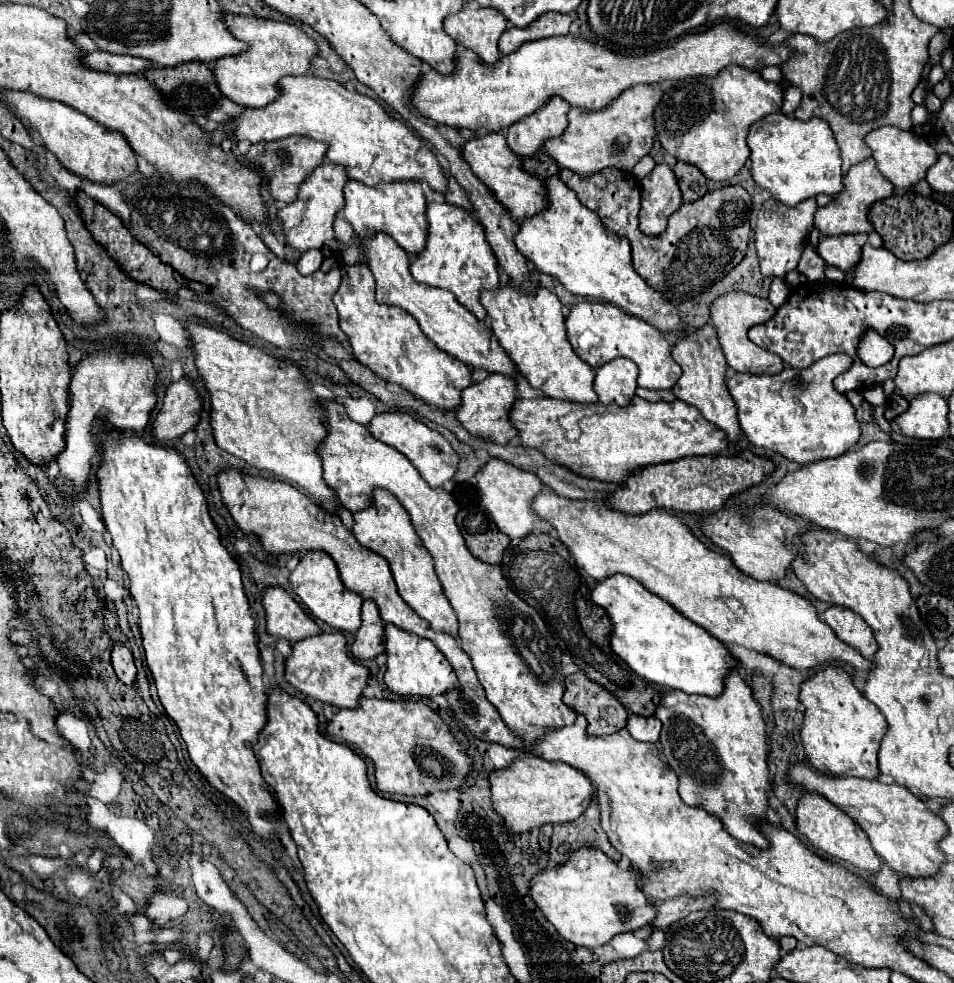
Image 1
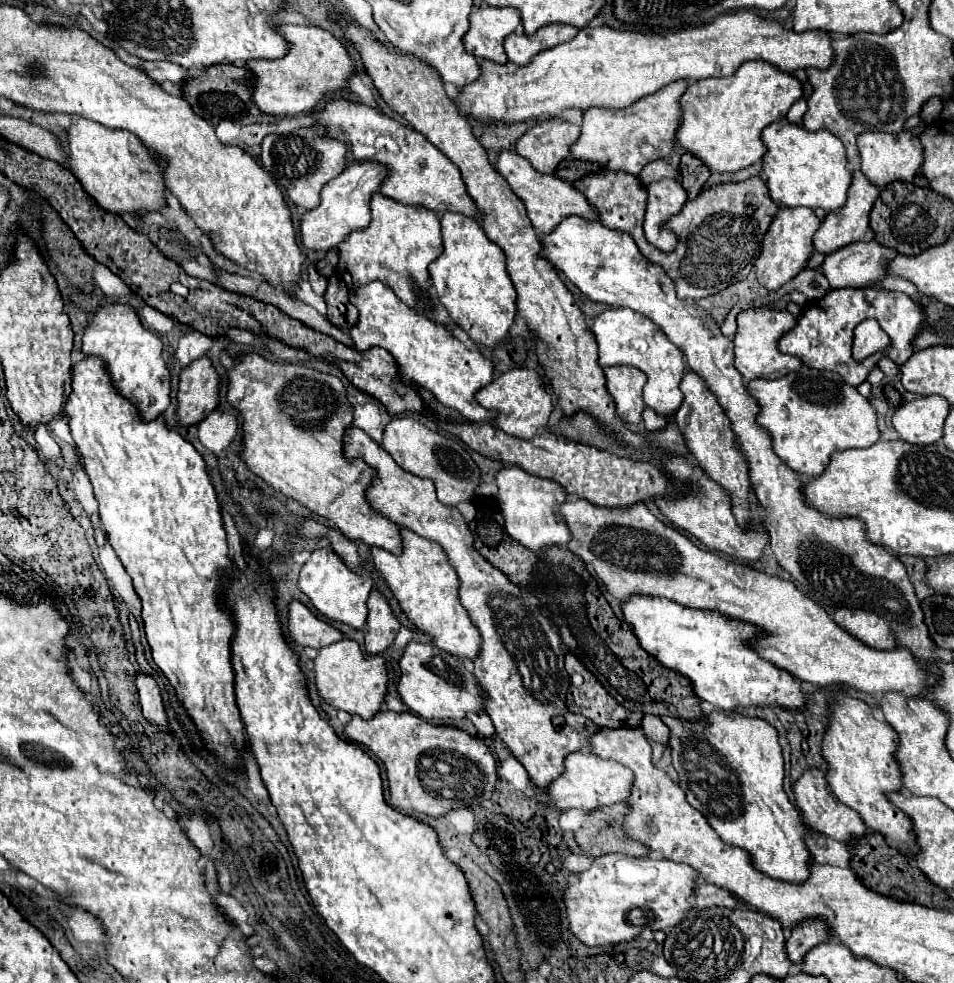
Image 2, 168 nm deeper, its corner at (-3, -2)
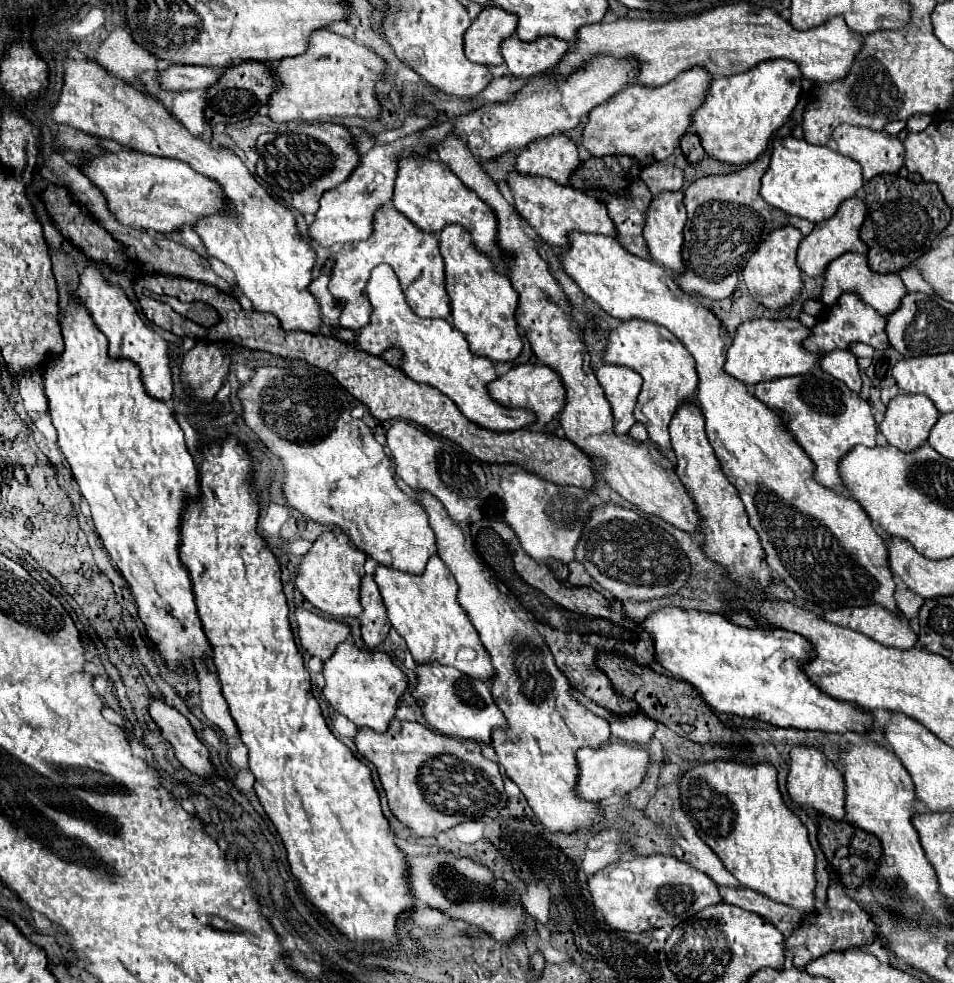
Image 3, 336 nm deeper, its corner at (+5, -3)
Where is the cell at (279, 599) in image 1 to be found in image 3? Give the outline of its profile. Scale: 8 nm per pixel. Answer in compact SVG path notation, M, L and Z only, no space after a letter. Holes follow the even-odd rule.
M297 609L295 619L301 647L321 661L327 661L335 653L337 645L351 635L351 627L347 623L319 617L305 609Z

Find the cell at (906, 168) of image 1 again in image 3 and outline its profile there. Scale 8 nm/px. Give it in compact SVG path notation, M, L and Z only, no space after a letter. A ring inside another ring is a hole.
M839 125L833 131L833 141L839 153L855 159L863 167L865 181L881 173L897 173L903 167L903 143L885 131Z

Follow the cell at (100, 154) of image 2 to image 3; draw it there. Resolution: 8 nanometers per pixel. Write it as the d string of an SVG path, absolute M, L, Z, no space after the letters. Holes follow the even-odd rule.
M139 151L103 153L91 159L83 167L83 173L103 191L109 209L119 223L155 233L169 235L181 231L183 225L193 227L199 219L211 217L229 207L219 183L175 159L163 159Z

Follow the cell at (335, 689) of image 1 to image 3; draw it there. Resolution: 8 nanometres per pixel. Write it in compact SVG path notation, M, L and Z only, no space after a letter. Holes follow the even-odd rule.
M341 643L335 655L325 661L323 677L323 695L331 703L331 707L337 713L345 715L349 721L353 721L357 727L371 727L379 733L387 731L391 719L395 717L399 701L409 685L407 675L391 661L387 653L359 649L351 643Z

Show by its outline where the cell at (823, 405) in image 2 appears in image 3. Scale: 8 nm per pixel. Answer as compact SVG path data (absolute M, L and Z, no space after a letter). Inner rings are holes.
M819 365L805 375L781 377L759 383L755 385L755 397L771 409L779 409L781 413L785 413L789 431L813 459L815 479L825 487L843 487L843 479L839 475L839 461L855 445L875 447L877 427L869 403L863 401L857 393L849 391L843 381L825 373Z

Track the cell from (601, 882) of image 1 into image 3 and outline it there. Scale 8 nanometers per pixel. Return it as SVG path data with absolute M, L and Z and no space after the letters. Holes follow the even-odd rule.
M667 855L637 857L607 865L589 879L589 891L597 911L603 913L609 927L627 933L641 933L663 923L671 923L675 927L693 913L723 901L709 875L677 857Z

